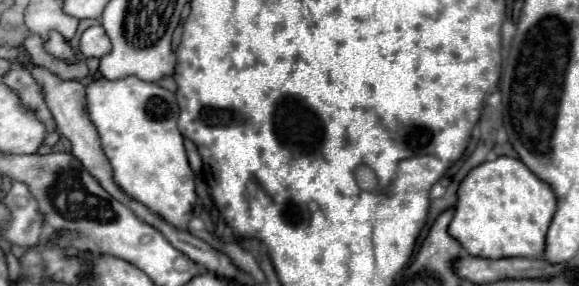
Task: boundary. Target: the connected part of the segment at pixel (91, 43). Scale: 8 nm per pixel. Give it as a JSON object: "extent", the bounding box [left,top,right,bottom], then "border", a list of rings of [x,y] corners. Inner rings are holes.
{"extent":[80,26,110,58],"border":[[[90,26],[88,30],[84,30],[80,38],[80,52],[86,58],[102,58],[104,54],[108,54],[108,50],[110,42],[102,26]]]}

